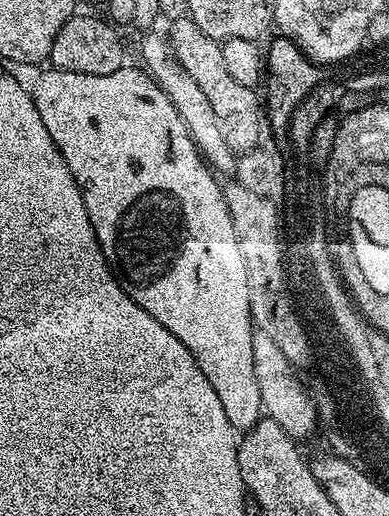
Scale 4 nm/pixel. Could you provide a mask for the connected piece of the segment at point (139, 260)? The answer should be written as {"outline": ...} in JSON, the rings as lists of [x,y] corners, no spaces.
{"outline":[[[124,66],[113,74],[86,76],[69,70],[48,67],[35,80],[35,105],[49,138],[61,150],[69,174],[85,198],[89,222],[97,234],[97,242],[105,254],[125,294],[137,302],[173,338],[181,338],[193,354],[201,374],[209,378],[209,386],[225,410],[225,418],[236,430],[246,430],[264,415],[261,390],[257,390],[257,374],[253,371],[253,327],[247,308],[247,280],[243,276],[244,257],[239,256],[227,208],[219,200],[215,188],[216,173],[193,142],[181,114],[146,71]]]}

